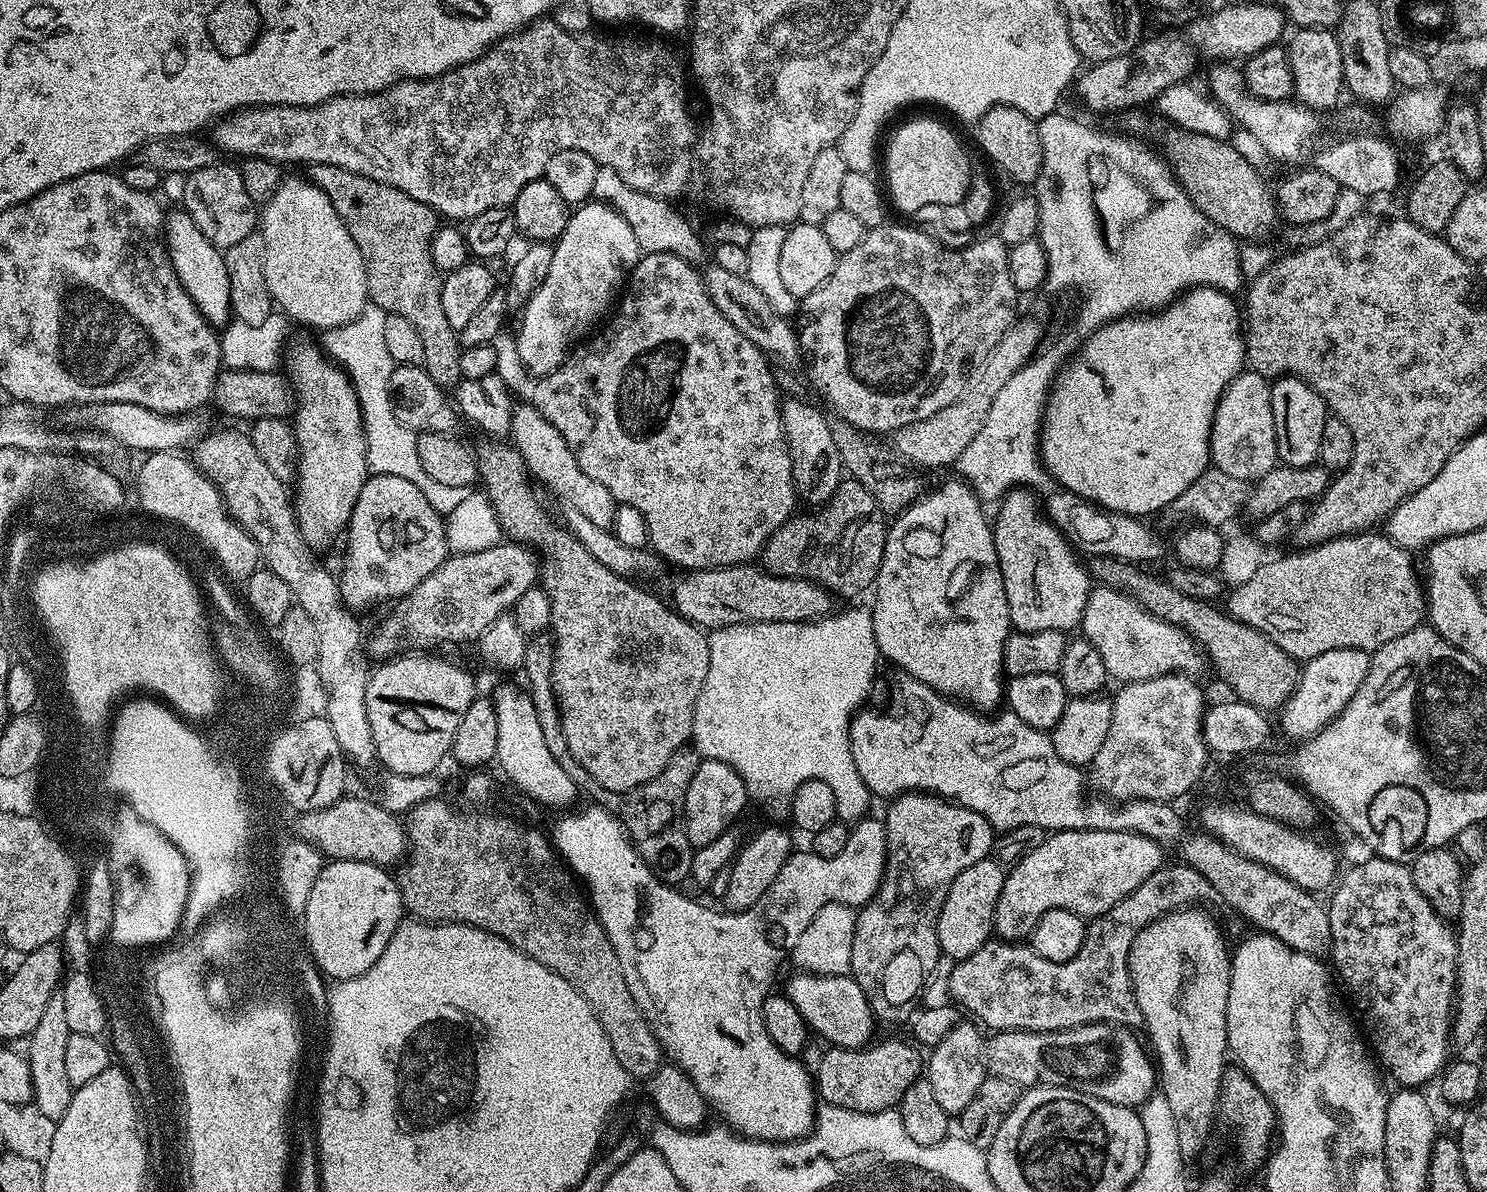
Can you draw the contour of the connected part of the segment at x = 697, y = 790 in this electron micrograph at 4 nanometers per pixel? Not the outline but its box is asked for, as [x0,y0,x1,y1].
[684,759,750,849]

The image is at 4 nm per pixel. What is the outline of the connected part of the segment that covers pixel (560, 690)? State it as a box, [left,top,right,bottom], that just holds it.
[478,446,710,792]

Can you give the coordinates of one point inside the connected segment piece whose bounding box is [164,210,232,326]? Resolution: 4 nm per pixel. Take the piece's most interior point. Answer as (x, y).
(200, 266)

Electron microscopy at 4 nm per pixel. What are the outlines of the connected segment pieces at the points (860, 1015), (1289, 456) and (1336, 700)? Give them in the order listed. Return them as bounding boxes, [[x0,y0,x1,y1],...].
[[782,971,878,1048],[1270,375,1328,468],[1278,648,1369,742]]

